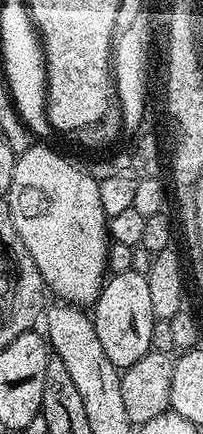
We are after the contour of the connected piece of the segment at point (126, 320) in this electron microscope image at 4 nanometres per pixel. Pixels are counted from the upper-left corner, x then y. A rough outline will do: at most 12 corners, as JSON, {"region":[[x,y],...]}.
{"region":[[106,277],[91,317],[118,371],[153,349],[151,288]]}

